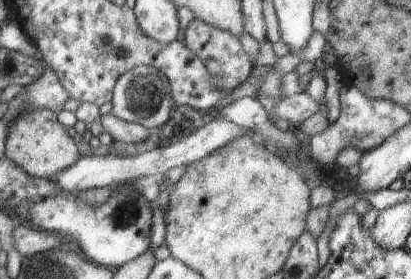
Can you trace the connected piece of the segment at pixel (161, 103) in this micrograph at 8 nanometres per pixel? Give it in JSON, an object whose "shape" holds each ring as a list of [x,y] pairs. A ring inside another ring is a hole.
{"shape":[[[135,66],[120,75],[112,91],[111,105],[110,113],[117,119],[138,123],[150,131],[158,130],[177,114],[167,76],[151,66]]]}

